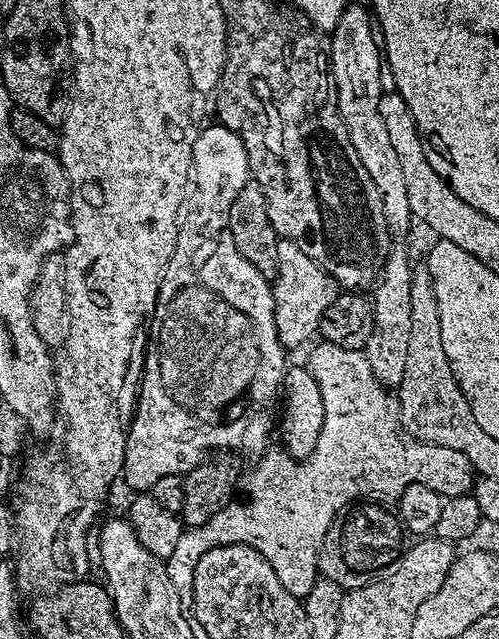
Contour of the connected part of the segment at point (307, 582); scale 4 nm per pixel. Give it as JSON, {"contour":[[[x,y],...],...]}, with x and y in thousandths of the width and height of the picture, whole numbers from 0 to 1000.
{"contour":[[[637,537],[627,557],[635,563],[675,563],[675,576],[667,585],[675,604],[675,620],[659,638],[659,670],[639,673],[639,689],[623,712],[609,720],[591,720],[569,704],[539,704],[513,721],[507,740],[499,745],[499,759],[491,764],[491,776],[477,775],[461,782],[451,800],[431,804],[407,823],[397,826],[373,825],[365,831],[359,848],[351,848],[351,861],[343,861],[331,890],[343,905],[343,917],[359,928],[363,945],[373,955],[387,950],[387,900],[399,873],[415,861],[441,851],[493,851],[497,858],[513,856],[515,865],[537,879],[543,892],[559,905],[571,922],[585,933],[607,936],[623,930],[623,917],[639,905],[635,892],[635,869],[647,848],[647,836],[663,823],[669,806],[691,792],[687,779],[667,757],[663,770],[663,739],[675,726],[671,714],[671,682],[683,682],[683,695],[699,695],[699,720],[683,720],[683,732],[699,732],[699,745],[715,745],[715,757],[699,757],[699,778],[709,786],[792,786],[808,773],[808,767],[826,757],[864,761],[886,779],[930,776],[952,756],[948,728],[920,704],[904,704],[896,698],[850,695],[822,687],[818,692],[800,668],[796,629],[784,618],[782,609],[762,601],[743,585],[739,570],[721,549],[689,551],[679,541]]]}

